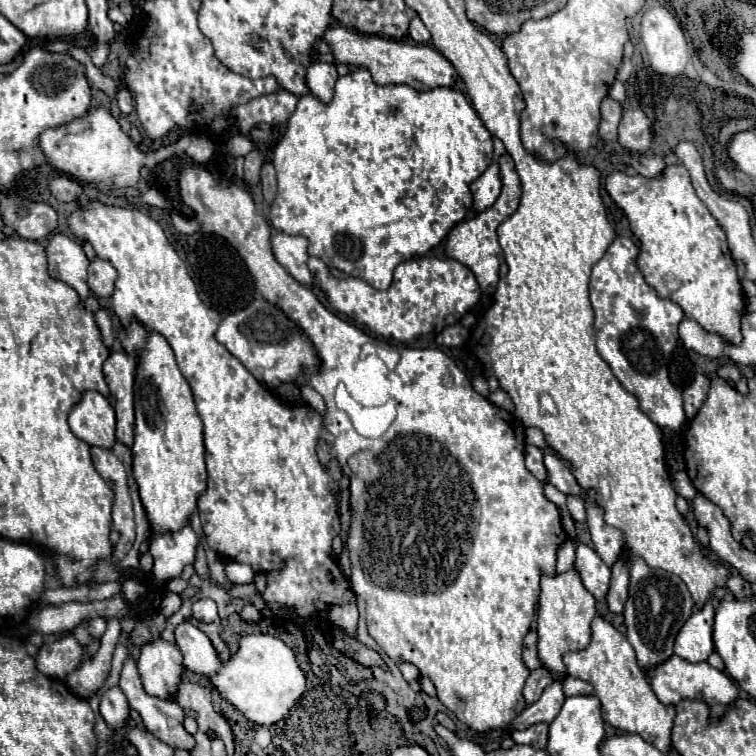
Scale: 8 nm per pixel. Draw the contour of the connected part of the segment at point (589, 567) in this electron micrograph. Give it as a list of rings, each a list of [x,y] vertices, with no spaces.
[[[578,544],[574,566],[580,572],[580,578],[586,586],[586,590],[598,602],[606,600],[608,582],[610,582],[610,568],[600,560],[600,556],[592,548],[588,548],[586,544]]]

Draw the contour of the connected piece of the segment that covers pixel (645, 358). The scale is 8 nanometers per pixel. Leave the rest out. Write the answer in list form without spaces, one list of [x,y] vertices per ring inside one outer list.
[[[618,236],[608,248],[608,252],[604,254],[604,258],[592,268],[590,302],[596,312],[596,346],[600,356],[608,362],[614,376],[624,386],[624,390],[638,400],[640,410],[658,426],[680,430],[686,420],[686,414],[682,408],[682,394],[672,386],[668,378],[668,360],[672,350],[676,348],[678,342],[676,326],[680,324],[680,318],[684,318],[684,312],[674,302],[656,296],[656,290],[646,284],[640,270],[636,268],[636,256],[638,256],[638,246],[630,238]]]

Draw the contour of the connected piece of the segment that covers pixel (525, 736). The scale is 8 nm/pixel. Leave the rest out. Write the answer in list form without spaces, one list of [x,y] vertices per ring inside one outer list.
[[[540,722],[540,724],[532,724],[526,730],[514,730],[512,740],[516,744],[528,744],[528,746],[536,746],[536,748],[546,748],[548,742],[548,724]]]

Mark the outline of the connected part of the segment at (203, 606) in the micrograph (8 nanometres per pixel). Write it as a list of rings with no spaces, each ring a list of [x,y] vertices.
[[[200,598],[192,604],[192,616],[196,620],[202,620],[202,622],[212,622],[218,618],[218,610],[216,610],[216,602],[210,600],[210,598]]]

